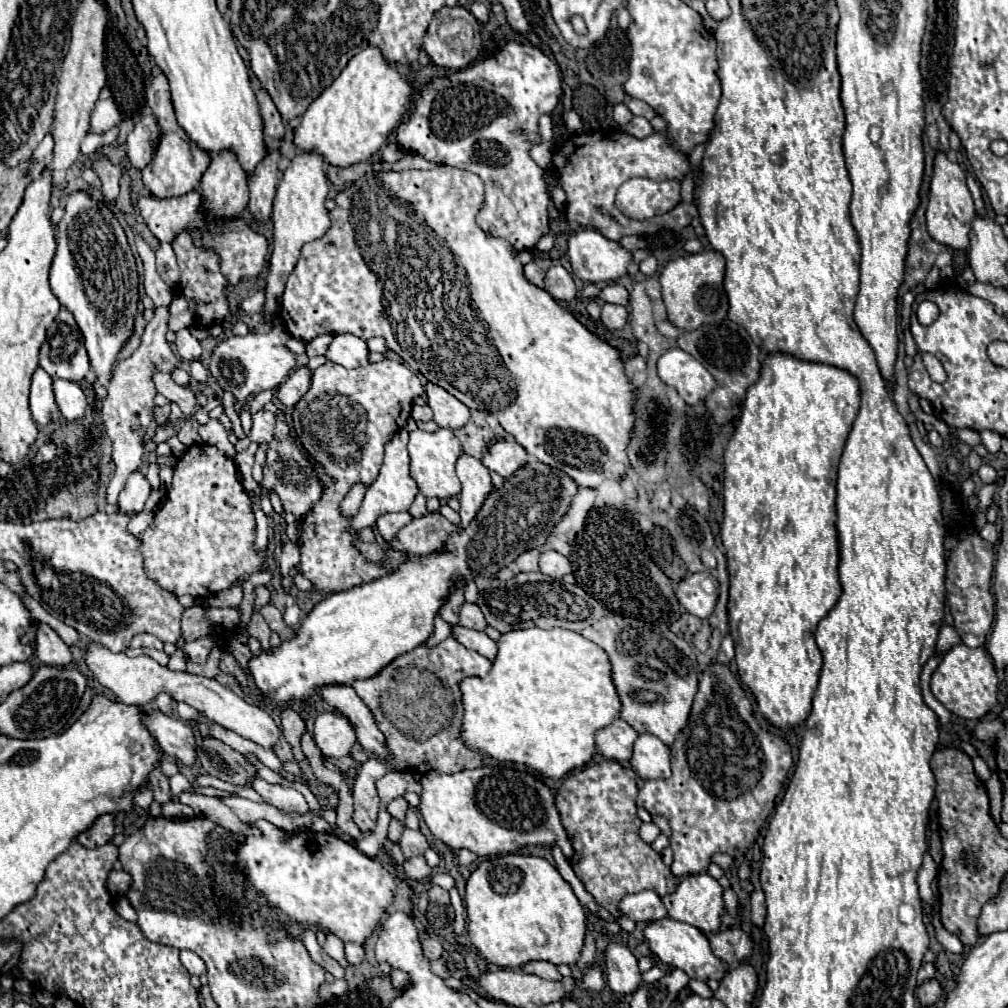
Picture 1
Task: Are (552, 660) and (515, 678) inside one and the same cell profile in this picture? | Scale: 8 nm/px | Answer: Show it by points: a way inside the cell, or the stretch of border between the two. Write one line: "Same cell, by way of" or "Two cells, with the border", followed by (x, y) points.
Same cell, by way of (534, 665)

